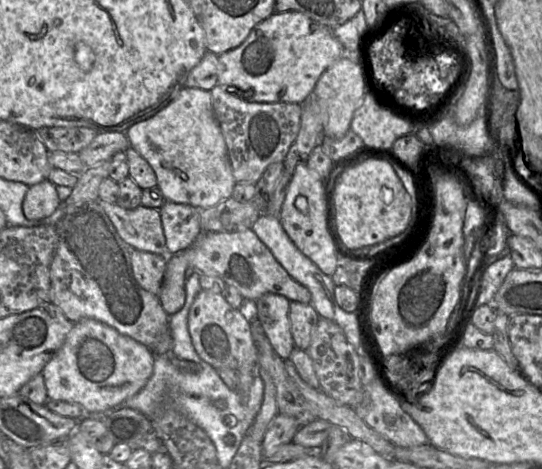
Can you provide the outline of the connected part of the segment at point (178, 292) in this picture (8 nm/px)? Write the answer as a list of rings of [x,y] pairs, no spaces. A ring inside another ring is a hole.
[[[252,229],[229,233],[202,231],[190,247],[167,256],[159,298],[168,315],[175,314],[184,306],[186,299],[184,274],[187,269],[195,269],[199,274],[220,278],[227,286],[235,287],[245,302],[255,302],[267,293],[279,294],[290,302],[309,304],[311,301],[309,290],[288,274]]]

